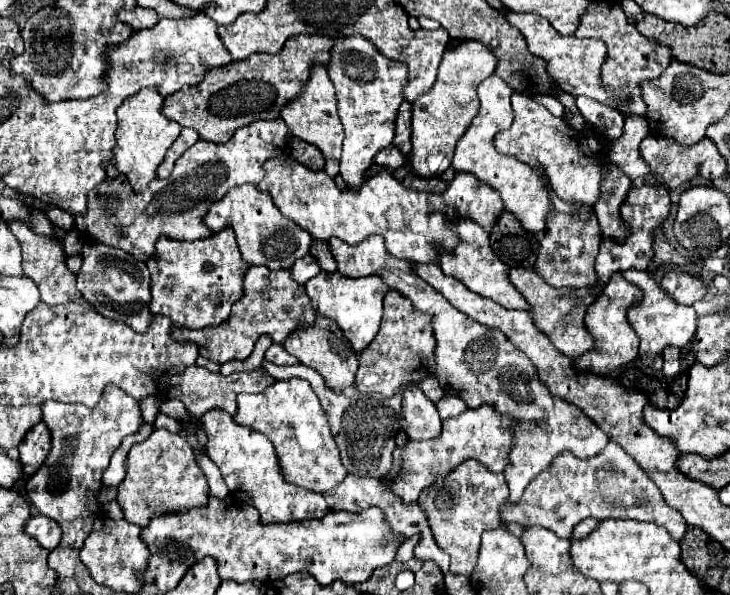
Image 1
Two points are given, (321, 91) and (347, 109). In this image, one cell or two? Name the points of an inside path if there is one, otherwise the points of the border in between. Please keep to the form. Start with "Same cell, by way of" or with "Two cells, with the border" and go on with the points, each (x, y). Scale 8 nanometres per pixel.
Two cells, with the border (327, 66), (328, 75), (335, 89), (338, 117), (343, 125), (343, 151), (339, 174)

